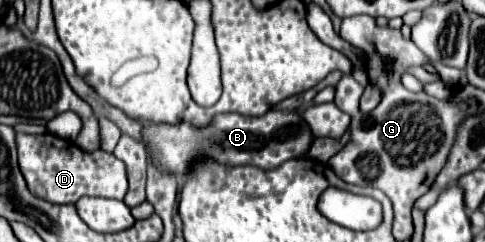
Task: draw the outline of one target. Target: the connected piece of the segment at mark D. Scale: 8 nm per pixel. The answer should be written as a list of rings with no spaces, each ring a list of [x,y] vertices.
[[[16,134],[20,170],[28,182],[28,190],[54,204],[76,204],[82,196],[118,198],[122,200],[128,192],[124,164],[104,150],[84,152],[70,140],[62,140],[54,134]]]

